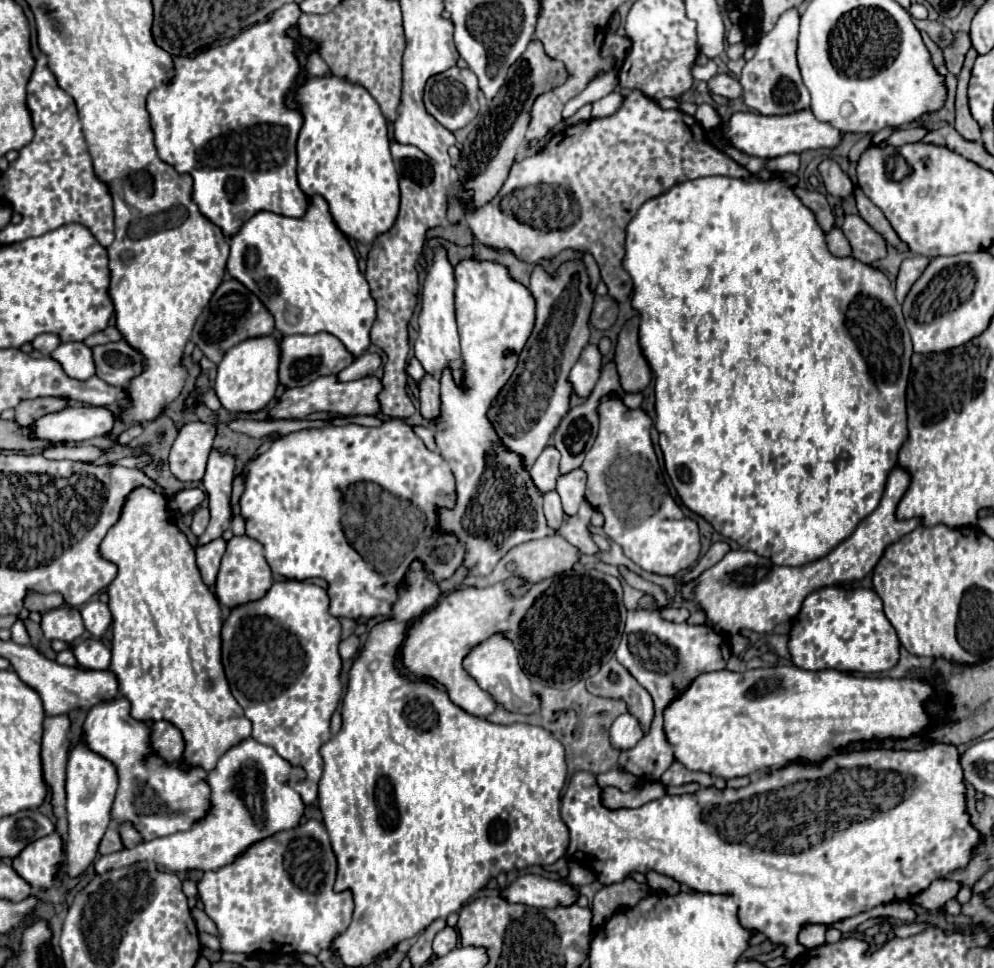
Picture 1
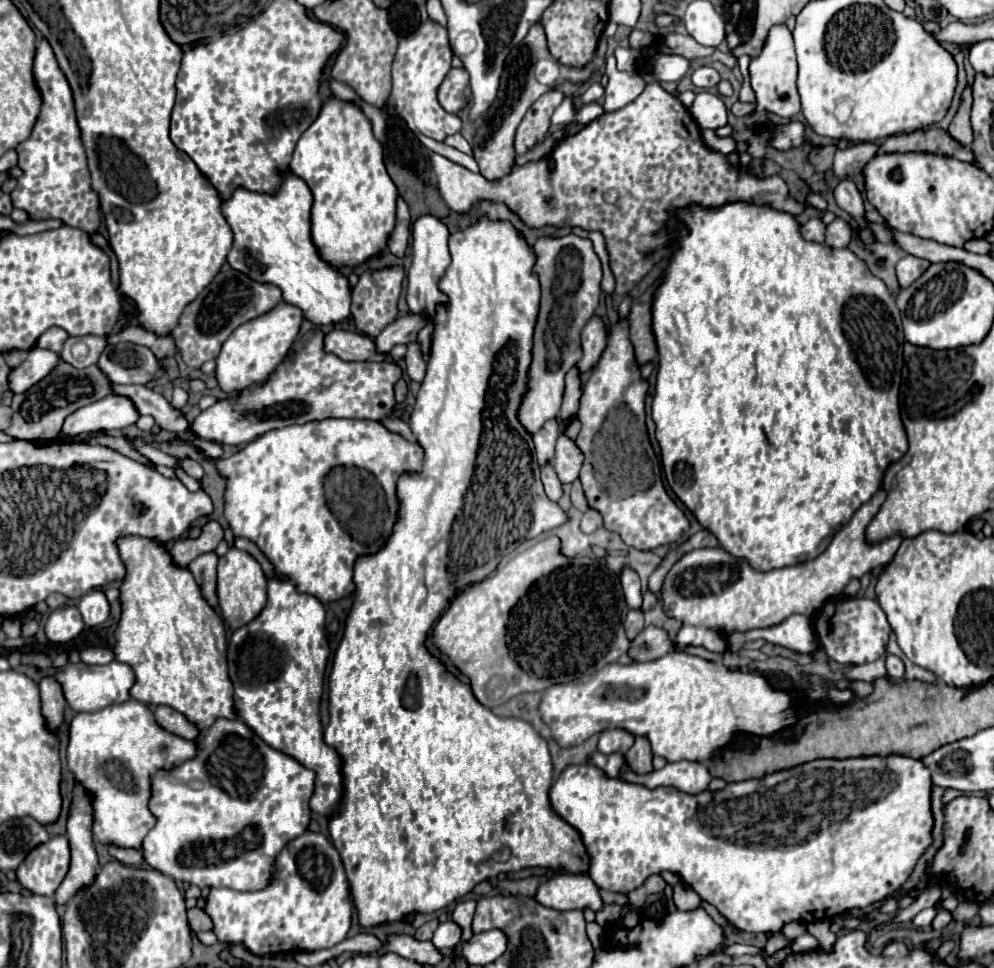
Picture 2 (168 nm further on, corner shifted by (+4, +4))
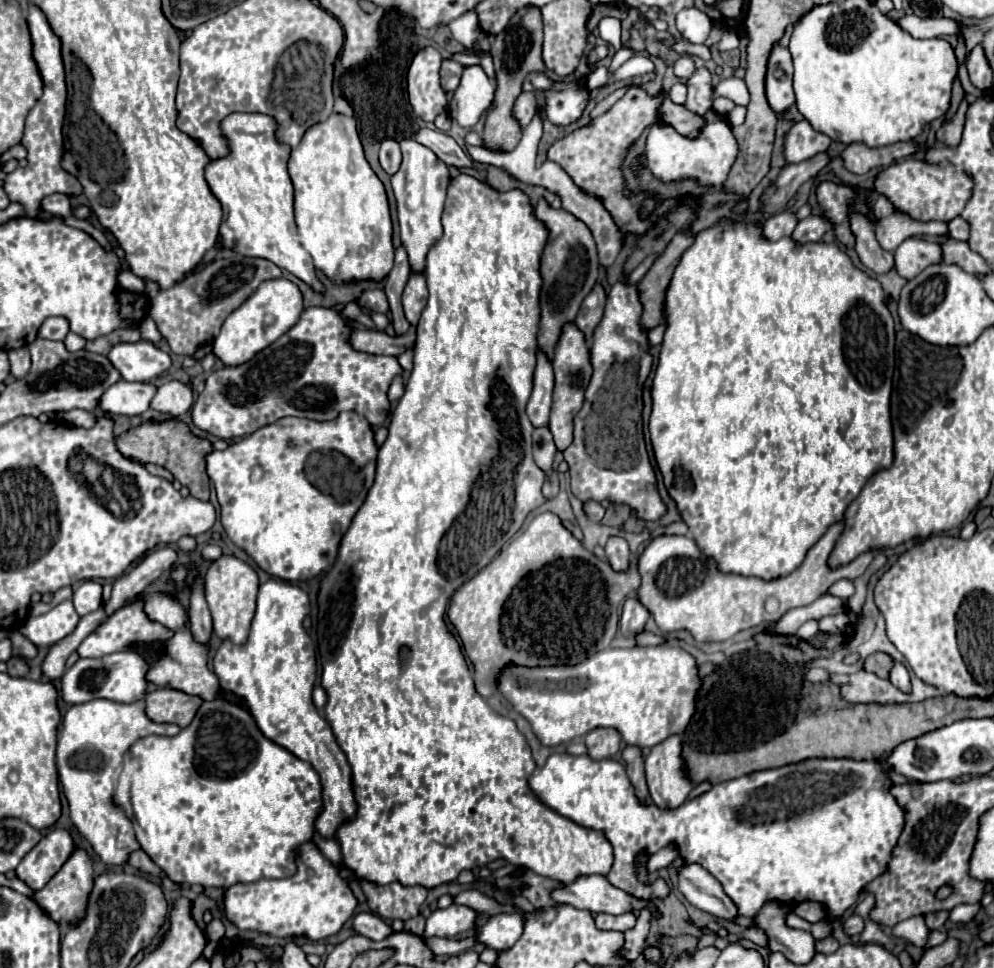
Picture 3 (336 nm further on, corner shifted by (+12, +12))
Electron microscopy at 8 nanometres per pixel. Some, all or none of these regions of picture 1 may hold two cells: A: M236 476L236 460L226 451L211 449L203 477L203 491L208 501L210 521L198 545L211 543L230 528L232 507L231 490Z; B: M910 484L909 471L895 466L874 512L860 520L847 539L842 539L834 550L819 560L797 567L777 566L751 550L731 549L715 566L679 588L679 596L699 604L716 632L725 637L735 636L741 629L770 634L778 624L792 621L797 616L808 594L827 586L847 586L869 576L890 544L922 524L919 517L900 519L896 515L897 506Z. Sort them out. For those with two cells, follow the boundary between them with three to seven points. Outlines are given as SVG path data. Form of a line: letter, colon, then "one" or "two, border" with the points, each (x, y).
A: one
B: one

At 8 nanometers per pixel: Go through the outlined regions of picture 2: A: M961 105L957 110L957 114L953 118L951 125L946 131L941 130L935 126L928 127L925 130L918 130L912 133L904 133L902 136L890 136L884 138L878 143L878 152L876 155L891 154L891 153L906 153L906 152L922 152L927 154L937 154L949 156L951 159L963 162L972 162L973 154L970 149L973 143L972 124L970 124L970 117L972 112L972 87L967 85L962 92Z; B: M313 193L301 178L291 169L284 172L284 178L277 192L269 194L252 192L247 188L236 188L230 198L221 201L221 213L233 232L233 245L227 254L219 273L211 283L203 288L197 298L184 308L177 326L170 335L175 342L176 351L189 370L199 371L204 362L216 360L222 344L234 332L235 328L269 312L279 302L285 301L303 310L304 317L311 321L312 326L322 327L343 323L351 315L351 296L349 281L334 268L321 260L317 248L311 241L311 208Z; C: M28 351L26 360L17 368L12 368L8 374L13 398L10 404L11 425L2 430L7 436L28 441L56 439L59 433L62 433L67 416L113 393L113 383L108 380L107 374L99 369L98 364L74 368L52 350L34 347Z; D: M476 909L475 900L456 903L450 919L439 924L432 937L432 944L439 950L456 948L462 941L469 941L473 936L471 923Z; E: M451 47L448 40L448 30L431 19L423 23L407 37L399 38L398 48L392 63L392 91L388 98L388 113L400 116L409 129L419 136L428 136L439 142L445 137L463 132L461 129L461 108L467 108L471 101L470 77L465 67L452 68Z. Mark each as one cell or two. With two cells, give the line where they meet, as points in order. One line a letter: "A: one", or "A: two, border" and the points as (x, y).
A: two, border (945, 131), (957, 140), (969, 148)
B: two, border (226, 263), (235, 270), (240, 270), (259, 282), (273, 283), (281, 292), (282, 300)
C: two, border (60, 359), (36, 383), (33, 383), (26, 390), (13, 395)
D: two, border (450, 919), (460, 927), (461, 941)
E: two, border (451, 66), (438, 87), (437, 99), (438, 103), (447, 111), (460, 114)

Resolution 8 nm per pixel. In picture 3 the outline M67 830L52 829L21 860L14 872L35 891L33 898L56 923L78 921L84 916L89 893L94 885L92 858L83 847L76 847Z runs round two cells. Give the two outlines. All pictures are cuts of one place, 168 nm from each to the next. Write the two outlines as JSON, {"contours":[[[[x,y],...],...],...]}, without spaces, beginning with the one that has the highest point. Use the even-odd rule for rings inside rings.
{"contours":[[[[52,829],[21,860],[14,872],[31,890],[44,888],[76,848],[67,830]]],[[[76,847],[69,859],[64,862],[57,874],[47,882],[44,888],[35,891],[33,898],[37,904],[51,916],[56,923],[69,923],[78,921],[84,916],[85,905],[87,905],[89,893],[94,885],[94,868],[92,858],[83,847]]]]}

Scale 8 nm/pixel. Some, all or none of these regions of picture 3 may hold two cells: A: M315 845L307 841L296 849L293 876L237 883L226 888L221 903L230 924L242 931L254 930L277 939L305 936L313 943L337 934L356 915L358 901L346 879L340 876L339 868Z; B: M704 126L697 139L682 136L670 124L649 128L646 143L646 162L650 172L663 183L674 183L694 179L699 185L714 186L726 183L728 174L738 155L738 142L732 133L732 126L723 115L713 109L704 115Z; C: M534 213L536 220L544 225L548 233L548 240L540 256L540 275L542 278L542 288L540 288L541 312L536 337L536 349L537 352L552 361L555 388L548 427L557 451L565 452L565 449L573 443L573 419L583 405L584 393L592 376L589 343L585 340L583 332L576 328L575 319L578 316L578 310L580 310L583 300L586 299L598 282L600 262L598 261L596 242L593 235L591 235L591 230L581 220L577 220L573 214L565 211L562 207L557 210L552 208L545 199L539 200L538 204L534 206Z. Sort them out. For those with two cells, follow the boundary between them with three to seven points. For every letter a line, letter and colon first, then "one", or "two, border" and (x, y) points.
A: one
B: one
C: two, border (574, 323), (570, 322), (562, 330), (553, 350), (552, 361)

